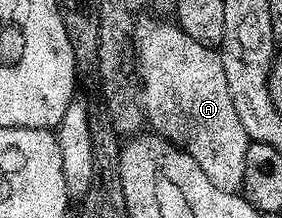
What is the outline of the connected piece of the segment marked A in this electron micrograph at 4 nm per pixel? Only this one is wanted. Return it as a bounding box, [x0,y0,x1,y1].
[133,17,249,194]

